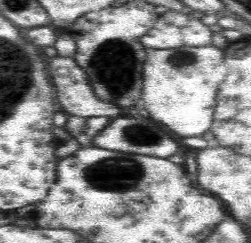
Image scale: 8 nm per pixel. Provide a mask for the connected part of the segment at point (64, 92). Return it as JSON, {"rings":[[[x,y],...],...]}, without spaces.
{"rings":[[[51,57],[49,75],[57,89],[57,101],[63,111],[79,117],[115,117],[121,109],[107,101],[99,101],[87,83],[86,73],[73,57]]]}

